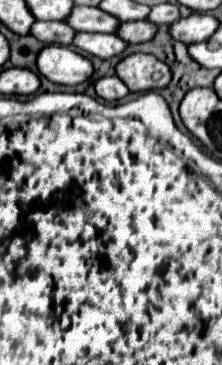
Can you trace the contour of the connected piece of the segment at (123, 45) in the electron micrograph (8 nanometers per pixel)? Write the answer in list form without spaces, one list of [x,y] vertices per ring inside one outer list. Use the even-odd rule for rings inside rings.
[[[78,32],[74,46],[98,56],[98,58],[112,58],[122,54],[128,48],[128,42],[124,42],[118,34],[86,34],[86,32]]]

